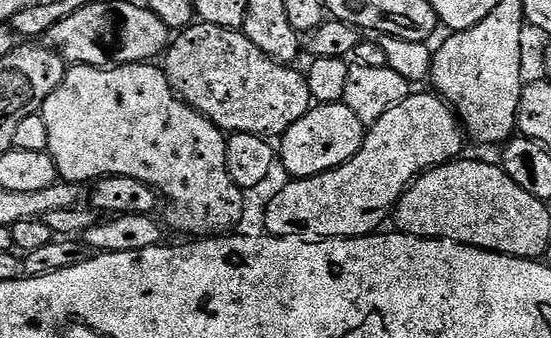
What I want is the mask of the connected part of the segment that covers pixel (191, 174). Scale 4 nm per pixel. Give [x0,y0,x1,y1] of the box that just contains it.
[40,63,244,239]

